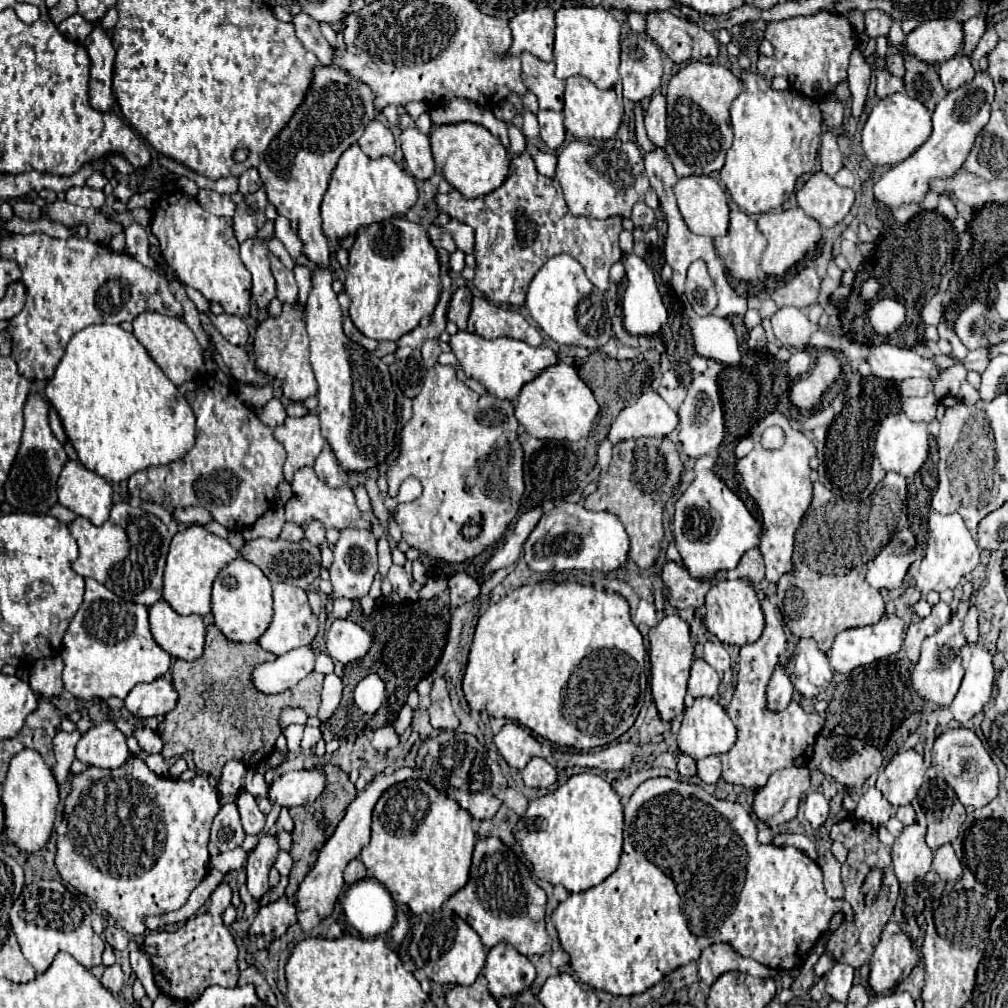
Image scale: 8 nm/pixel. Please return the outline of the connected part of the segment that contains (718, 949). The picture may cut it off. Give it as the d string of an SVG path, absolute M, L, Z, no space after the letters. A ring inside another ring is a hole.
M713 944L701 952L699 958L699 978L711 986L721 974L729 970L739 970L739 972L749 972L755 978L779 978L779 972L773 968L767 968L759 964L753 958L743 958L733 952L729 944Z

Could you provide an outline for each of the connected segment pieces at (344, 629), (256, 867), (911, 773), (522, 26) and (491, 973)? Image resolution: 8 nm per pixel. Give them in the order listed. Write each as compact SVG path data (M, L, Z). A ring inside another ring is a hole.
M335 620L327 632L327 652L337 662L363 658L371 646L371 636L351 620Z
M261 834L261 840L257 844L257 848L253 852L249 852L247 858L247 888L253 894L255 900L259 900L267 890L267 876L271 866L275 864L279 852L279 844L277 844L277 836L273 834Z
M915 750L897 752L889 760L889 764L883 770L887 778L883 786L883 796L891 802L891 806L897 808L909 804L917 796L917 790L921 788L925 778L925 770L927 768L923 756Z
M551 8L523 10L509 20L513 42L509 48L511 56L521 52L531 52L543 62L553 60L553 32L555 32L555 12Z
M501 942L487 952L483 976L489 982L493 998L505 994L519 994L535 980L535 968L527 956L517 952L515 946Z

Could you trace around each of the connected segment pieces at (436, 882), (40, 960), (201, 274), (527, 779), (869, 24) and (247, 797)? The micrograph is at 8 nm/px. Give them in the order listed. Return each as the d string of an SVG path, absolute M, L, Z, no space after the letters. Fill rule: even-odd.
M415 778L393 784L383 792L375 810L373 810L373 834L371 842L361 850L361 860L369 872L369 876L377 878L389 892L391 898L399 904L407 904L413 914L435 912L451 898L457 890L467 884L471 854L477 842L477 834L473 830L473 818L467 810L459 808L457 800L435 790L427 780Z
M39 880L27 884L9 912L11 928L17 936L21 952L39 974L51 966L59 950L69 952L85 968L93 968L101 964L105 940L93 932L89 916L91 916L91 908L85 896L77 892L69 892L65 884L53 880Z
M169 192L161 198L151 232L161 242L161 254L177 272L179 280L199 290L209 302L219 302L225 314L245 318L251 300L251 272L239 258L239 242L233 234L233 220L209 214L185 192Z
M533 758L523 768L521 778L529 788L549 788L551 784L555 784L557 772L545 758Z
M879 10L865 12L865 32L871 38L887 36L889 34L889 26L891 26L891 18L885 12L879 12Z
M241 792L237 796L237 808L239 808L239 814L241 814L245 834L259 834L265 826L265 814L257 808L255 798L247 792Z

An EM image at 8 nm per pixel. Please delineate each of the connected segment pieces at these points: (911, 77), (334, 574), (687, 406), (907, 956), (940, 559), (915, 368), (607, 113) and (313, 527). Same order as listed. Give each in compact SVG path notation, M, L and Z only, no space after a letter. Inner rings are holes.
M903 48L901 56L905 60L903 82L905 82L907 94L911 98L923 102L929 110L933 110L947 96L947 90L943 88L937 70L931 64L909 54L907 48Z
M345 528L341 530L341 536L337 544L333 546L335 562L329 568L331 582L333 582L333 598L351 598L357 600L365 596L371 588L371 582L377 574L377 540L371 530L355 530L355 528Z
M697 376L691 386L687 388L687 396L683 404L677 410L679 414L679 442L681 442L681 452L687 458L701 458L715 450L723 442L725 426L723 426L723 408L721 408L721 398L719 398L719 386L717 378L707 378L707 376Z
M889 922L883 928L881 940L871 958L871 988L875 994L889 994L899 984L903 970L915 968L917 962L919 956L911 938L899 928L897 922Z
M933 512L929 516L929 530L927 530L927 552L921 562L921 568L915 576L917 586L921 592L943 592L947 588L955 588L959 580L969 574L979 564L979 546L973 540L971 532L967 530L963 518L959 514L939 514Z
M893 344L873 346L869 364L873 374L883 380L901 382L911 376L923 376L929 380L939 378L939 368L933 358L923 358L911 348L899 348Z
M571 76L565 80L565 128L575 136L575 138L587 138L587 140L609 140L615 136L621 118L623 118L623 106L617 100L617 94L613 88L601 90L597 88L591 80L583 76Z
M317 520L311 522L311 524L305 528L305 538L307 538L311 544L315 544L315 546L325 544L325 528L323 528L323 524L319 524Z

